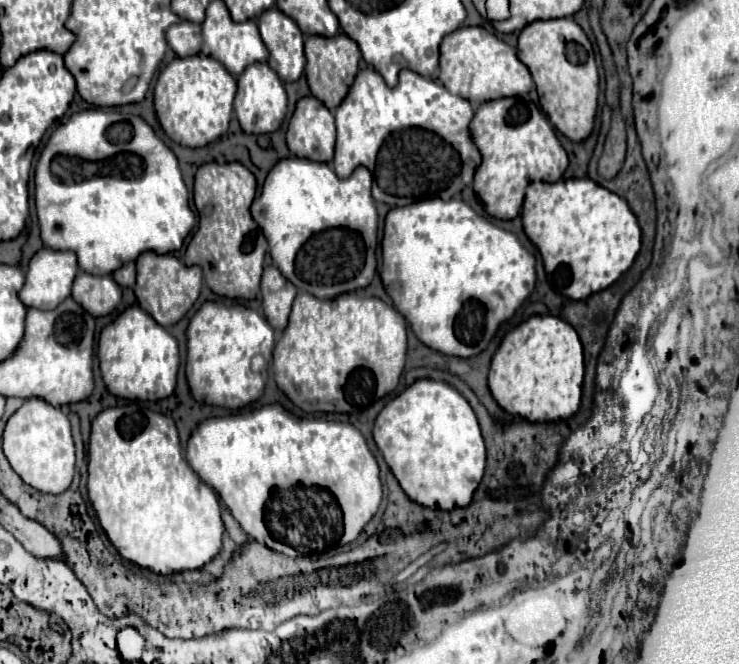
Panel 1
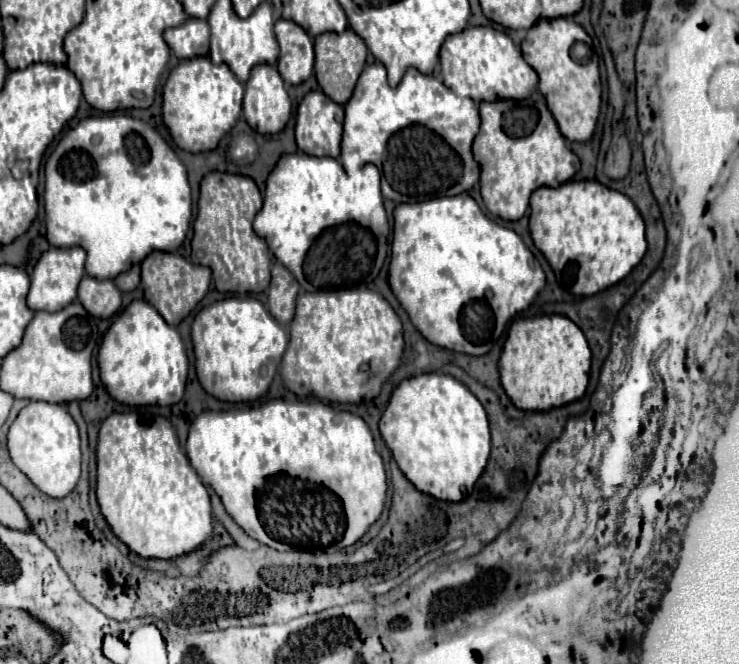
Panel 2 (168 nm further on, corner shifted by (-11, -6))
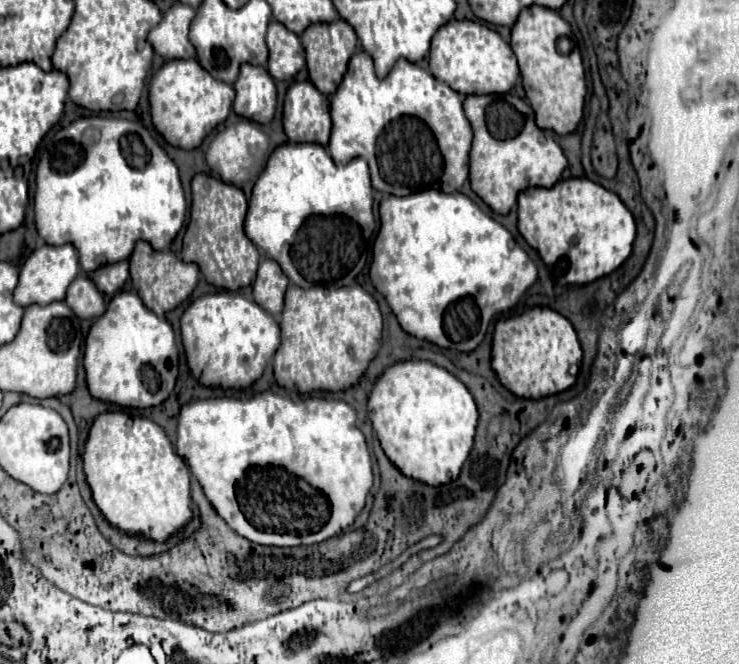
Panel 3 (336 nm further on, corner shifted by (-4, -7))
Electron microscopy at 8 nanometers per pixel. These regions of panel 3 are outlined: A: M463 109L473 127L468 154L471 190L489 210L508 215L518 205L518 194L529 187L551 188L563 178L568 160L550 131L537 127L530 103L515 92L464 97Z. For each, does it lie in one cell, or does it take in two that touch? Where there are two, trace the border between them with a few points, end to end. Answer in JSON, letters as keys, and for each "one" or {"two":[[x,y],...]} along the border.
{"A":"one"}

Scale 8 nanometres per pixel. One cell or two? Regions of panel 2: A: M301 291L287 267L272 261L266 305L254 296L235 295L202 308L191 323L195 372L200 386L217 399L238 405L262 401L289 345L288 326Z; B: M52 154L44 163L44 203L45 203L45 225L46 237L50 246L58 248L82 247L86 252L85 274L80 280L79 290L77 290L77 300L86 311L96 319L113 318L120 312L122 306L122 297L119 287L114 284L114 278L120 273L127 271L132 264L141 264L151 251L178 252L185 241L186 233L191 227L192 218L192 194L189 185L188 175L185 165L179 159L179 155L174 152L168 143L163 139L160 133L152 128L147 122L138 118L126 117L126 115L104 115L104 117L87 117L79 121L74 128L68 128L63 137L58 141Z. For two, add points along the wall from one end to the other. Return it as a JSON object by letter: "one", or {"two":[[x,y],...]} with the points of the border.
{"A":{"two":[[266,305],[266,309],[282,325],[287,327]]},"B":{"two":[[85,274],[87,273],[96,278],[109,278],[112,280]]}}

